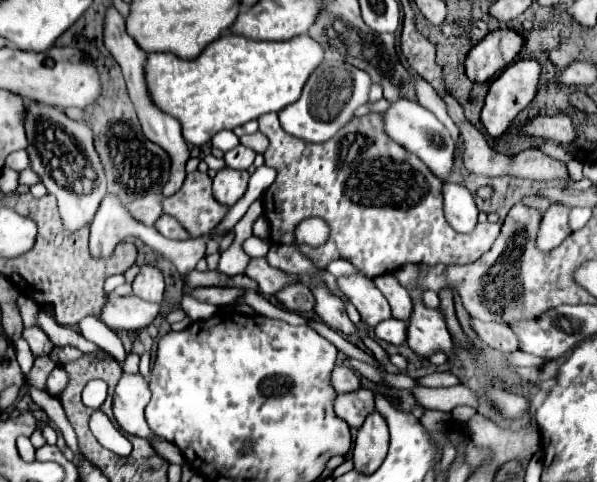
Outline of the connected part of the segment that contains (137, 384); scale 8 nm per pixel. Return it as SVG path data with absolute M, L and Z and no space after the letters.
M123 372L113 394L113 414L117 424L133 436L153 442L153 432L145 420L145 406L151 400L151 390L141 374Z

